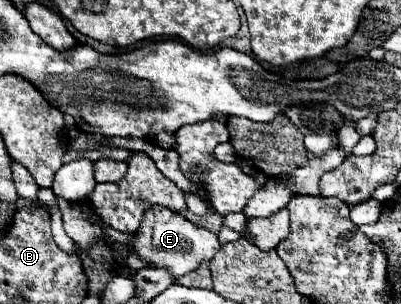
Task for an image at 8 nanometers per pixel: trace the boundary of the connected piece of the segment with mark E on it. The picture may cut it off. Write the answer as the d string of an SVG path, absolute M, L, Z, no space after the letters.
M151 207L151 211L143 215L143 231L139 231L139 235L133 235L133 251L157 267L167 267L171 273L175 273L175 277L195 271L203 261L209 261L219 251L219 247L221 245L215 233L195 227L183 215L175 215L165 207Z

